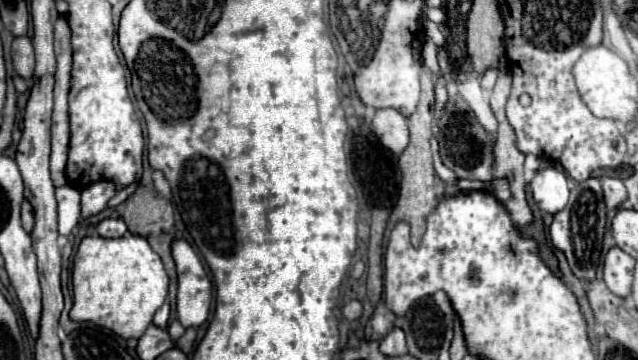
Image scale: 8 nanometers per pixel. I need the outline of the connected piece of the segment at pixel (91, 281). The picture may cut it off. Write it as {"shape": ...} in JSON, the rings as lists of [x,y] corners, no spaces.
{"shape":[[[126,233],[118,239],[84,237],[72,269],[74,307],[70,319],[92,321],[112,329],[116,335],[130,339],[140,337],[152,323],[154,313],[160,309],[168,295],[168,275],[162,259],[152,251],[150,243],[140,235]]]}

